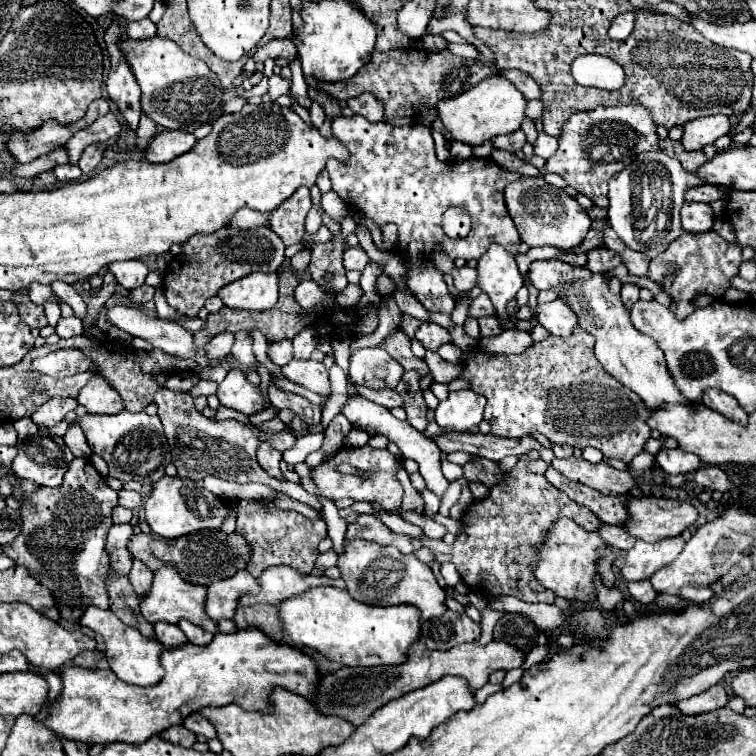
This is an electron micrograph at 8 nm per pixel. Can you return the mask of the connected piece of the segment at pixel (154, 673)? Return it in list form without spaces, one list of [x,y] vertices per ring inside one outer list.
[[[98,607],[86,609],[86,613],[80,619],[80,625],[88,627],[94,633],[104,637],[106,659],[110,663],[110,669],[116,673],[116,677],[120,681],[140,685],[140,687],[152,687],[152,685],[160,683],[160,679],[164,677],[164,667],[160,665],[160,653],[164,647],[156,639],[148,639],[138,629],[124,625],[110,609],[106,609],[106,611],[98,609]]]

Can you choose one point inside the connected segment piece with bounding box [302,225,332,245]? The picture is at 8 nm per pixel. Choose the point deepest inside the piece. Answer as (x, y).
(323, 236)

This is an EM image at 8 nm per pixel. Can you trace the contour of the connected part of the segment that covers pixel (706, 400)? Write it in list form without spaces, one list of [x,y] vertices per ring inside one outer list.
[[[706,389],[702,395],[702,403],[708,405],[708,409],[714,409],[716,413],[728,417],[730,421],[736,421],[740,425],[748,423],[746,411],[738,405],[738,401],[732,395],[726,395],[724,391],[718,389]]]

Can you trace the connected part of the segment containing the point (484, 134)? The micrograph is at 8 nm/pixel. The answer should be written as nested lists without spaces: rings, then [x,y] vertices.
[[[500,75],[486,77],[470,91],[452,99],[442,99],[436,105],[438,117],[444,129],[450,133],[450,143],[460,141],[470,147],[482,145],[484,141],[490,141],[496,135],[518,131],[522,119],[526,117],[524,109],[526,109],[526,99],[522,97],[522,93],[508,79]]]

